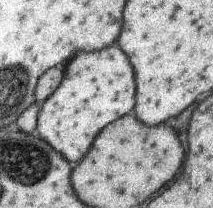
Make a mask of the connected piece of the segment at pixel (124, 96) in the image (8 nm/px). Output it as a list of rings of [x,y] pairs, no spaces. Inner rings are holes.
[[[119,44],[94,52],[81,51],[68,62],[60,88],[42,104],[38,136],[70,162],[80,162],[109,124],[134,112],[136,102],[136,70]]]

